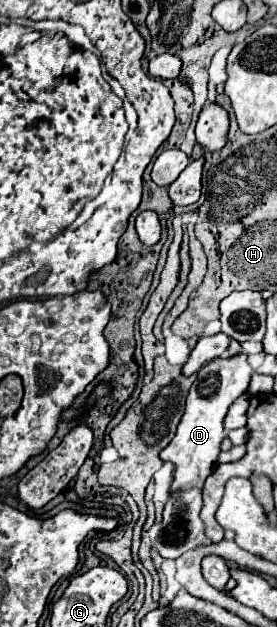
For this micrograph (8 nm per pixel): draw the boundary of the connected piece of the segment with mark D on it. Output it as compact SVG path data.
M244 352L230 358L214 358L198 370L196 382L188 392L184 414L176 428L176 434L172 442L160 452L160 458L164 462L172 462L176 468L174 482L172 482L174 492L188 490L192 486L198 486L198 488L204 486L204 480L208 478L208 474L212 474L214 464L218 464L220 442L224 438L222 420L230 404L242 394L249 393L250 378L252 378L252 366L248 364L248 356Z

